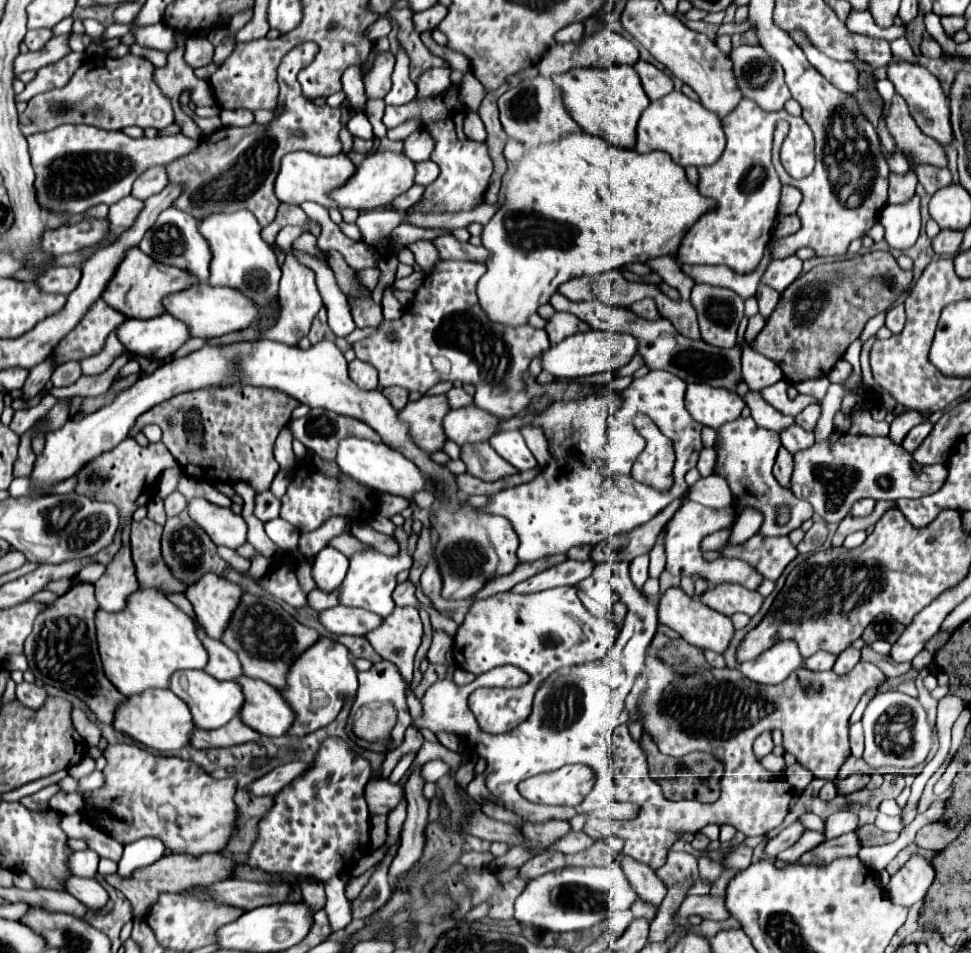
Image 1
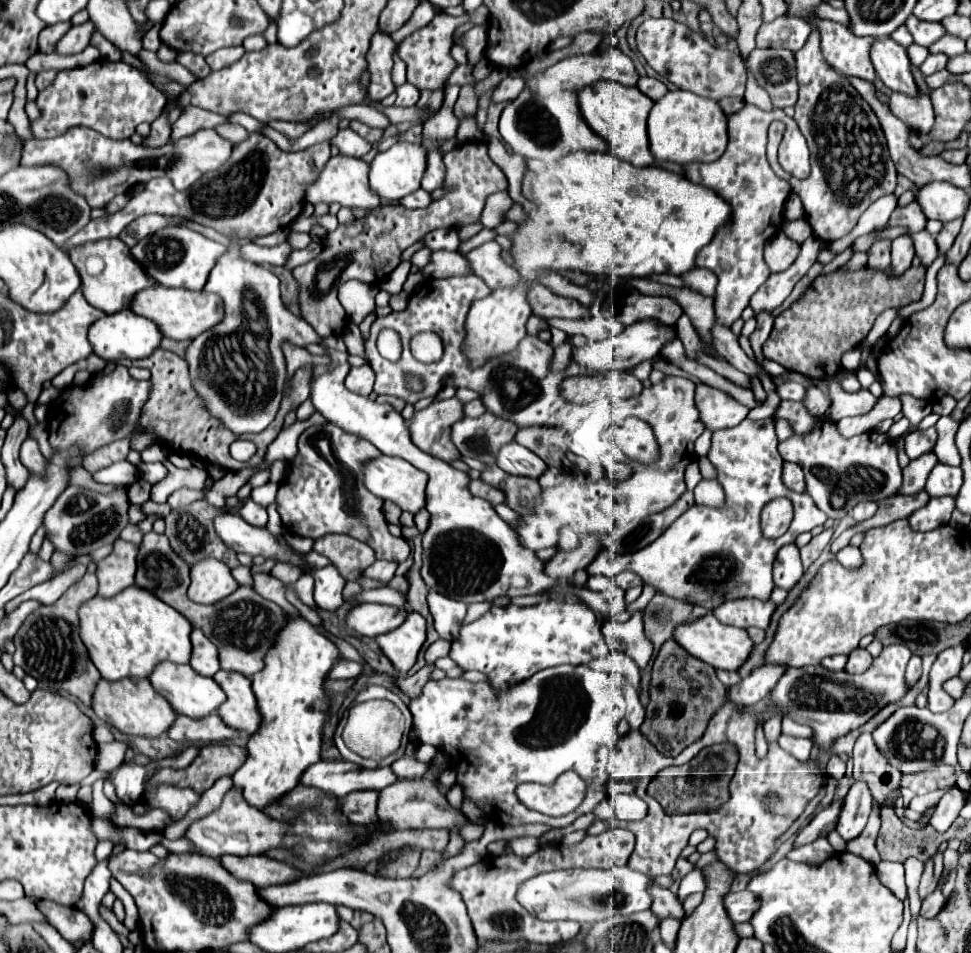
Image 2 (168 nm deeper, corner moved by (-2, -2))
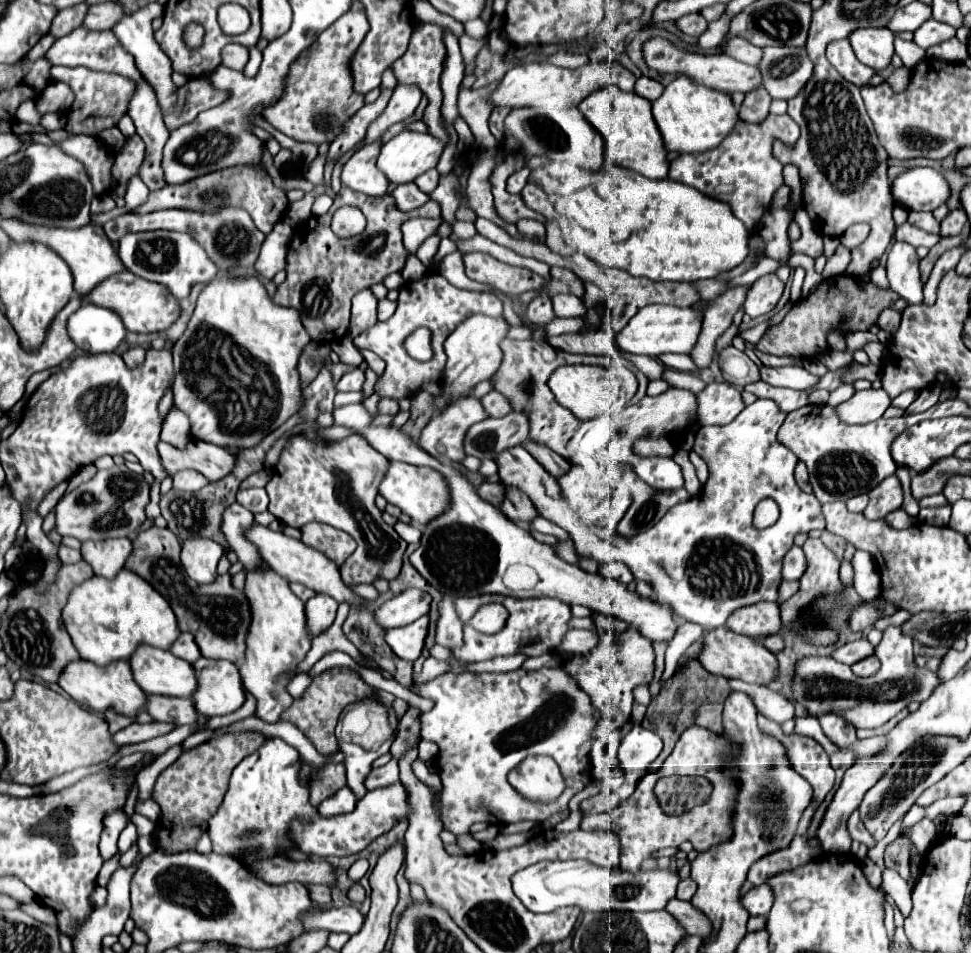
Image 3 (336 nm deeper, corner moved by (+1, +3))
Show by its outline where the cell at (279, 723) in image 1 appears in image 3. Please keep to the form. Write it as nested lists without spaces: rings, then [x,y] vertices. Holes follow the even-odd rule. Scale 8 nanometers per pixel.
[[[199,658],[191,666],[197,678],[197,688],[191,700],[199,714],[207,718],[223,716],[245,702],[241,676],[235,664],[227,660]]]

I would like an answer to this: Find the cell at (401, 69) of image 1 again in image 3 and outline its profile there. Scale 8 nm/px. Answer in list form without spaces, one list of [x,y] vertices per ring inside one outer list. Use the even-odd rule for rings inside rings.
[[[395,86],[393,90],[393,96],[387,104],[387,108],[383,110],[383,114],[379,118],[375,118],[369,126],[369,132],[367,132],[367,138],[365,138],[365,144],[377,140],[383,136],[383,132],[391,126],[401,122],[401,120],[407,120],[409,116],[413,116],[415,108],[419,106],[421,102],[421,90],[417,86]]]

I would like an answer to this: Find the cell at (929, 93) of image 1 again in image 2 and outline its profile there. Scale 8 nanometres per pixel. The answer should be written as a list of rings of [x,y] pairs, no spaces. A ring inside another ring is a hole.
[[[890,37],[878,39],[870,51],[872,65],[880,77],[880,81],[898,93],[904,93],[908,97],[918,97],[920,89],[912,77],[912,65],[908,59],[908,53],[902,45],[892,41]]]

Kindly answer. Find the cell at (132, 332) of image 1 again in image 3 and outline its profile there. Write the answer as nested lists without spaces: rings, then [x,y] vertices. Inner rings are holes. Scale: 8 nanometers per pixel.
[[[83,304],[69,316],[67,334],[83,352],[101,354],[117,350],[127,330],[113,310]]]

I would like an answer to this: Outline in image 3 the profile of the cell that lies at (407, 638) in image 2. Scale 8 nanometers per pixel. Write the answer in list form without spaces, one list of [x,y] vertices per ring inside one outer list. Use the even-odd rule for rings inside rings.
[[[423,616],[409,626],[387,630],[385,640],[399,658],[415,662],[421,656],[421,650],[425,646],[427,628],[429,628],[429,616]]]

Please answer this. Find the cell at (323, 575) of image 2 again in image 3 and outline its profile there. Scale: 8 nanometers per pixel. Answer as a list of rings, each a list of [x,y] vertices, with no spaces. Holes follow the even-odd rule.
[[[313,596],[305,604],[307,632],[311,634],[311,638],[319,636],[333,624],[335,612],[337,612],[337,602],[331,596]]]

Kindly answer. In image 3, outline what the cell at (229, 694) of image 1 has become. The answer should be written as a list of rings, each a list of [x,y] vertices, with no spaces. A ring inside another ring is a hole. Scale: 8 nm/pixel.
[[[139,646],[129,658],[129,666],[137,686],[145,694],[191,698],[195,692],[197,680],[193,666],[175,658],[169,650]]]

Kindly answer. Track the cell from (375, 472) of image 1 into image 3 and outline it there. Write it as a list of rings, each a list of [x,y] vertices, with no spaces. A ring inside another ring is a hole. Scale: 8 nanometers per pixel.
[[[391,462],[389,464],[389,470],[379,486],[379,494],[389,504],[395,504],[415,524],[423,524],[423,526],[427,526],[427,522],[431,522],[431,518],[435,520],[437,516],[441,516],[449,506],[447,504],[449,502],[449,486],[447,486],[445,478],[433,468],[413,466],[413,464],[405,464],[405,462]]]

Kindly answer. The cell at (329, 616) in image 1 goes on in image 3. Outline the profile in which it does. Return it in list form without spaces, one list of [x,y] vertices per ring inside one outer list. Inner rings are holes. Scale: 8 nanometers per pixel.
[[[407,588],[399,596],[387,600],[379,612],[377,622],[383,628],[397,628],[415,622],[417,618],[429,614],[431,610],[431,596],[417,588]]]

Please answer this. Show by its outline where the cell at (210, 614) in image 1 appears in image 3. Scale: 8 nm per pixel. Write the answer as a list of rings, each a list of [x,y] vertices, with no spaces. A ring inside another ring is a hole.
[[[189,538],[183,542],[181,564],[189,578],[199,584],[213,582],[217,576],[217,562],[223,556],[223,548],[209,538]]]

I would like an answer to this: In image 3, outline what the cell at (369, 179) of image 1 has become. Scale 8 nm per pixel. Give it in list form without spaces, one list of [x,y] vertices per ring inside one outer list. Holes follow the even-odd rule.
[[[403,130],[387,144],[377,158],[379,170],[385,172],[389,182],[407,184],[423,172],[437,166],[443,152],[443,142],[431,134]]]

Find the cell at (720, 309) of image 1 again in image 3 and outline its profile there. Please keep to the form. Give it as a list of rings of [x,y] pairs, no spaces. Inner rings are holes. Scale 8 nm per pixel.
[[[801,364],[785,368],[761,368],[761,380],[771,386],[783,386],[793,390],[809,390],[819,382],[819,376],[809,374]]]

